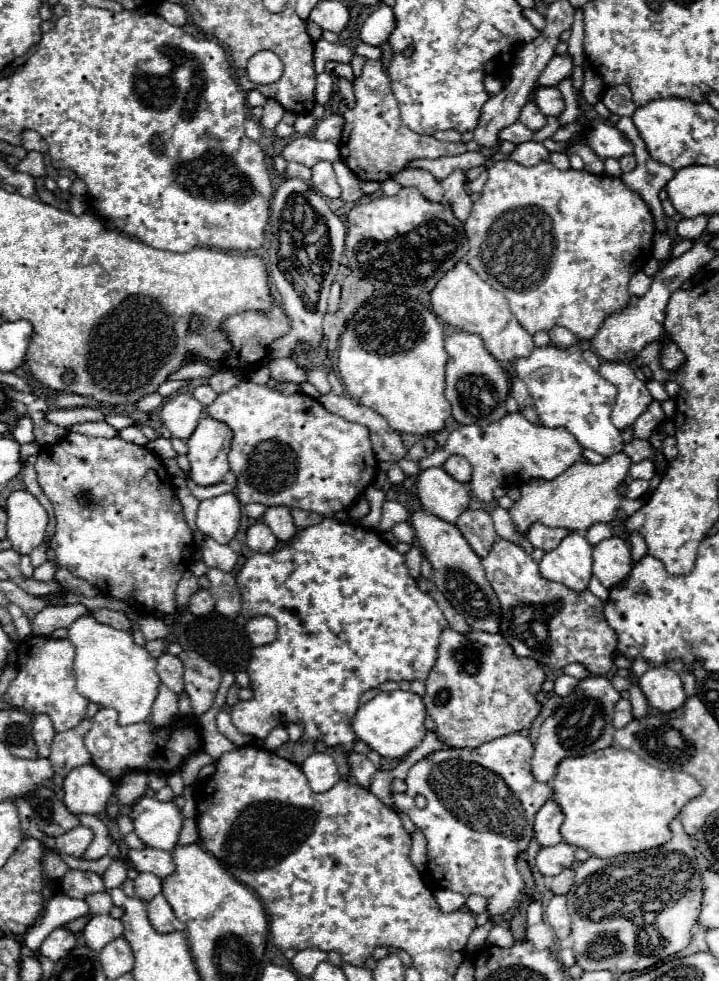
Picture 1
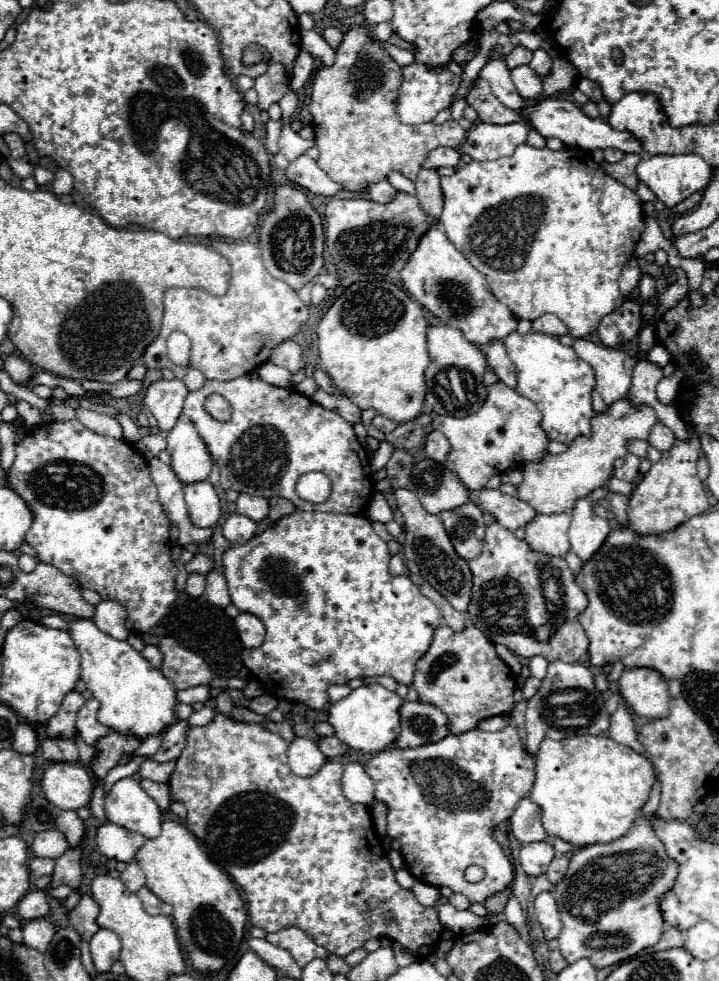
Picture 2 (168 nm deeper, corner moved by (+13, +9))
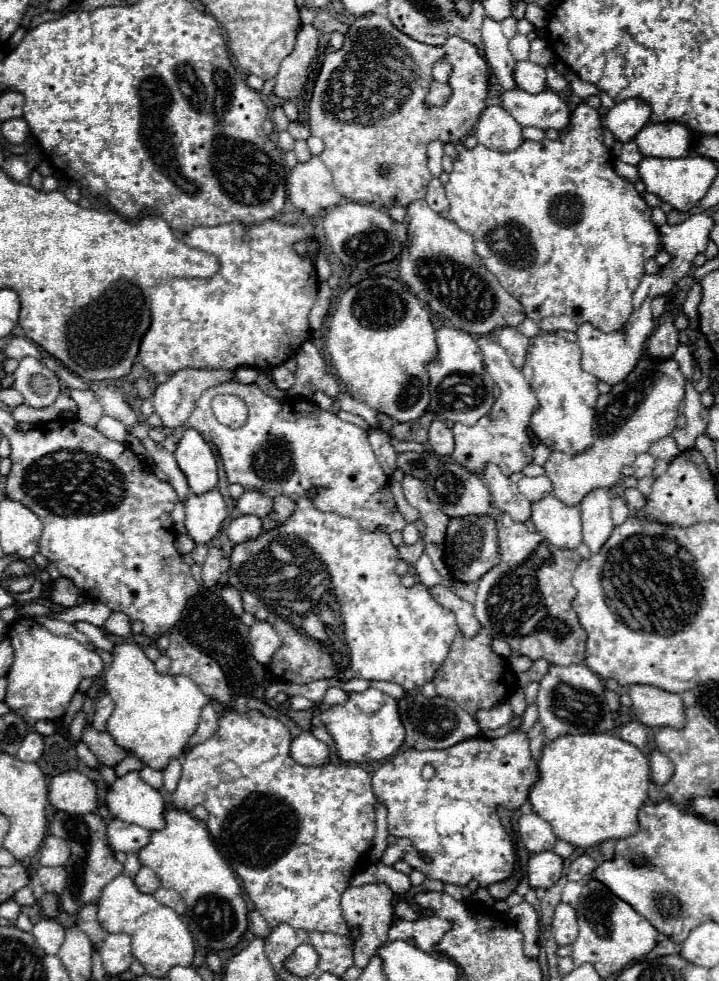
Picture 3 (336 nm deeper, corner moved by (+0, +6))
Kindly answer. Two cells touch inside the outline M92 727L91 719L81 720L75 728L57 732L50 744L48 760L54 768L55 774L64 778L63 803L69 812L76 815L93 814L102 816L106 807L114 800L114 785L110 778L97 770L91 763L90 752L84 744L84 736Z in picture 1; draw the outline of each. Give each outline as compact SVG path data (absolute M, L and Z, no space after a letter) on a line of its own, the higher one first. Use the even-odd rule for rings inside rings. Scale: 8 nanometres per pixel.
M91 719L81 720L75 728L57 732L50 744L48 760L55 774L64 778L73 768L91 763L90 752L84 744L84 736L92 727Z
M92 763L73 768L63 780L63 803L72 814L102 816L114 800L115 782L97 770Z

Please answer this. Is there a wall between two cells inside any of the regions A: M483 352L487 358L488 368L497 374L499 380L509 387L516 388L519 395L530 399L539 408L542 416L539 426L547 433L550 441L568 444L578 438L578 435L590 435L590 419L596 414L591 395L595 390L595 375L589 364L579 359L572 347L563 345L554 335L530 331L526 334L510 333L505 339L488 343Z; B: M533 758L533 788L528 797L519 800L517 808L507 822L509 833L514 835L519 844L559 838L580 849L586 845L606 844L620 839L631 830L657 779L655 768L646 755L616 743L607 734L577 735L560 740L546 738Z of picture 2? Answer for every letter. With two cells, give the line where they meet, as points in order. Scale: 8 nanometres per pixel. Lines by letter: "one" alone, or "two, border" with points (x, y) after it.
A: two, border (502, 339), (506, 353), (514, 368), (516, 387)
B: two, border (528, 797), (540, 810), (540, 821), (549, 838)

